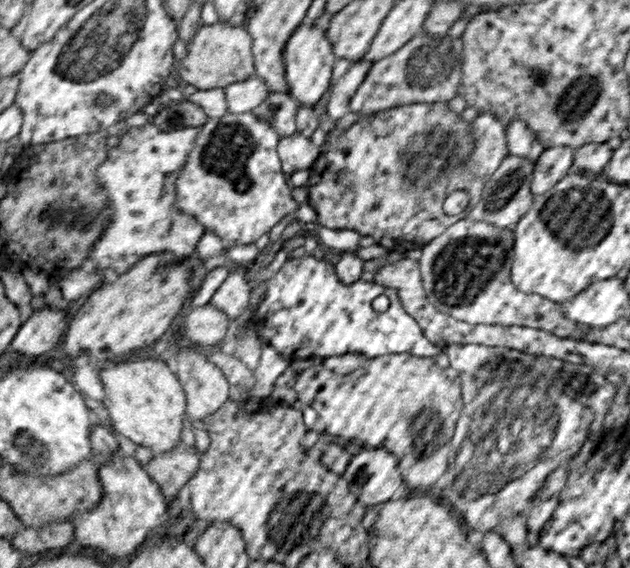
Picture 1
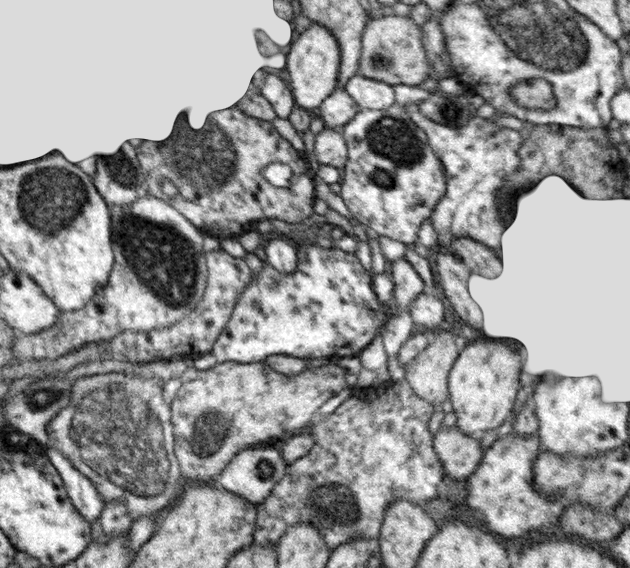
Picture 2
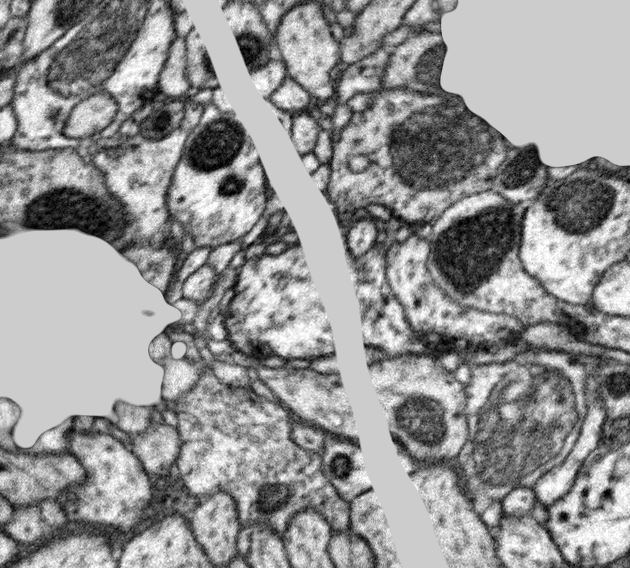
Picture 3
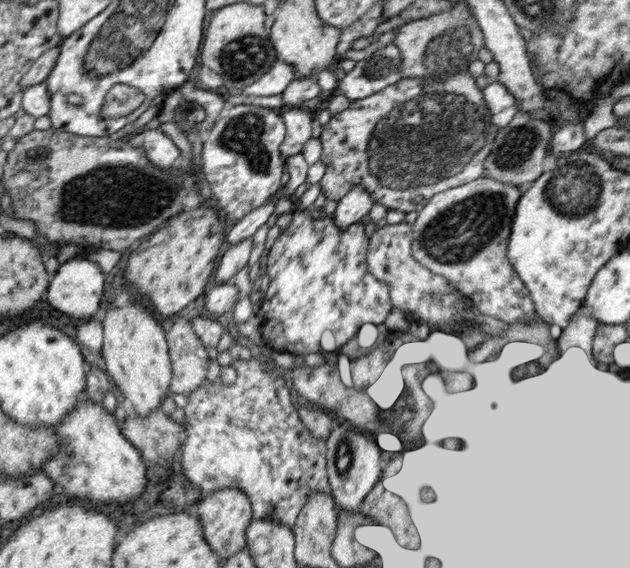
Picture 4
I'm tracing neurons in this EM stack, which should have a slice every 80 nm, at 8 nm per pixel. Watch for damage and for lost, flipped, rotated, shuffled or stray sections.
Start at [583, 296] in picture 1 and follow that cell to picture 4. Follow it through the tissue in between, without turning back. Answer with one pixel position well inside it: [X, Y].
[610, 297]

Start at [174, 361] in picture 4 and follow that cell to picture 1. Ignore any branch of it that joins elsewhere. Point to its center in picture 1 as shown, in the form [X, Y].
[206, 388]

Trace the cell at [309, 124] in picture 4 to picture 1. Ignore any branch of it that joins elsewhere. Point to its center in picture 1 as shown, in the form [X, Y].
[297, 151]

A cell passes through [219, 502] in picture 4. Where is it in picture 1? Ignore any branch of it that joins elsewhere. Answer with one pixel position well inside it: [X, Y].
[221, 547]

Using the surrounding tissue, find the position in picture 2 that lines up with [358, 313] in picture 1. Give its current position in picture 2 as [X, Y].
[280, 313]

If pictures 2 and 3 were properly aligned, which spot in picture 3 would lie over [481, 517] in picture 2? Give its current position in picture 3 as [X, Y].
[149, 521]

